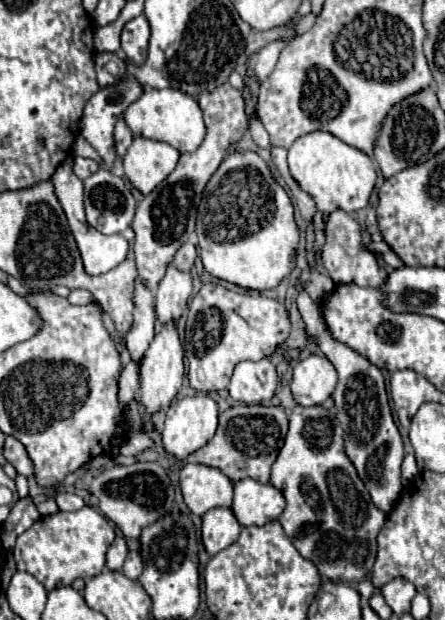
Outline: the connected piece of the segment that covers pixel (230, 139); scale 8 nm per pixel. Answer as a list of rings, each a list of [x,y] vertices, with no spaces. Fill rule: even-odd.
[[[230,83],[220,85],[210,93],[198,95],[198,105],[204,113],[206,137],[202,145],[192,153],[182,153],[176,169],[150,193],[136,209],[136,217],[132,221],[132,229],[136,233],[134,253],[136,253],[136,269],[144,283],[154,291],[160,279],[166,273],[168,261],[172,261],[174,253],[188,237],[194,233],[198,203],[206,181],[216,173],[218,165],[228,155],[228,147],[238,143],[248,129],[248,115],[244,111],[242,91],[234,89]]]

